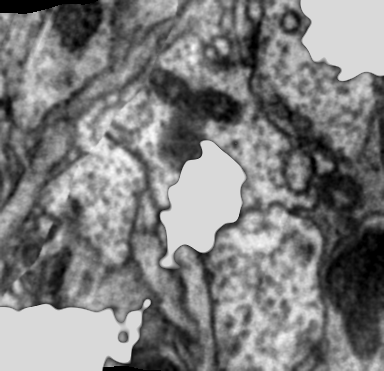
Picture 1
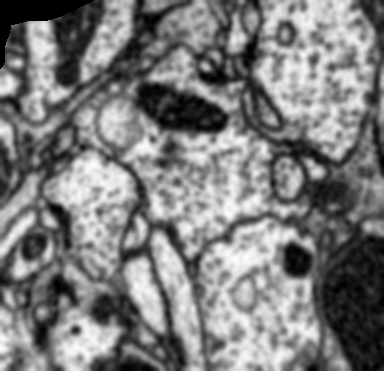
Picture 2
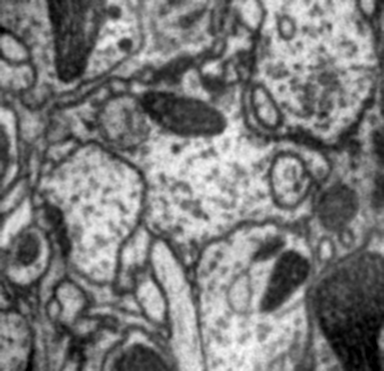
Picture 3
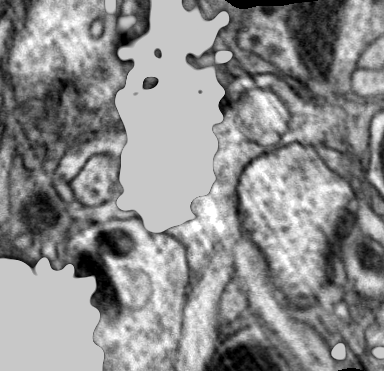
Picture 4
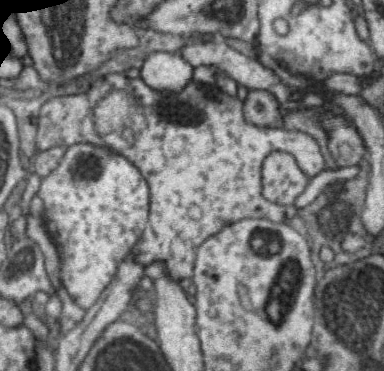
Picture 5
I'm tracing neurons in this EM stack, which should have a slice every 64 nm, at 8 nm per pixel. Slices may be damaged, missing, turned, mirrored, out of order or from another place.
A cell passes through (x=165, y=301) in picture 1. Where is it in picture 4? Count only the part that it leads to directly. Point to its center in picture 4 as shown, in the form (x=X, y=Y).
(x=233, y=304)

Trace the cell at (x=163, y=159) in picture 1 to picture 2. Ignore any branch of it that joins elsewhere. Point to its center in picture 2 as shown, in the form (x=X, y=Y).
(x=198, y=167)

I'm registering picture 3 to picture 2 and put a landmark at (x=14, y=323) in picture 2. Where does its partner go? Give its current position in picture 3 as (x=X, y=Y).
(x=25, y=323)

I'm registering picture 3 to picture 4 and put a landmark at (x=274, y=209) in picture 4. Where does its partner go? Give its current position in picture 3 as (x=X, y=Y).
(x=111, y=207)

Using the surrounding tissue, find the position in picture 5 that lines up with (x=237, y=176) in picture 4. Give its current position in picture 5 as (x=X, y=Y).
(x=147, y=180)

